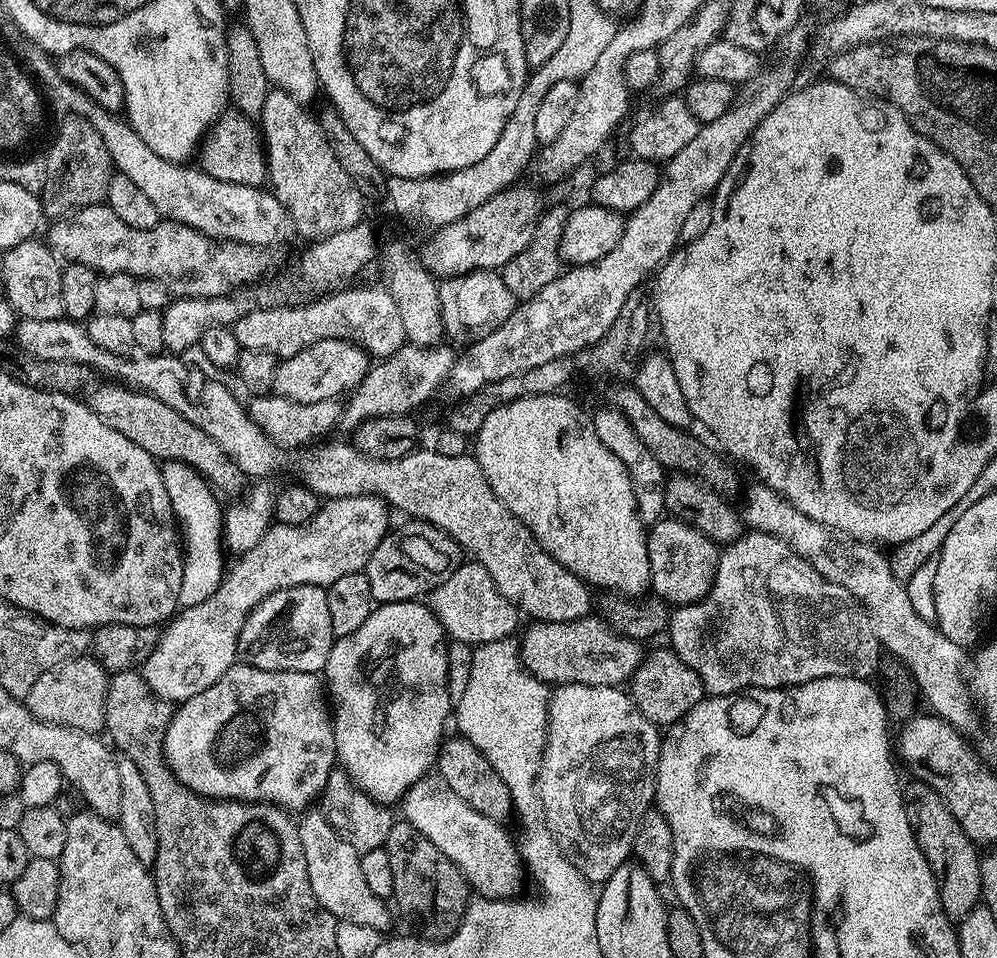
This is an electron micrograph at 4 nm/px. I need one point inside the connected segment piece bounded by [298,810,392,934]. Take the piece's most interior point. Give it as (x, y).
(334, 866)

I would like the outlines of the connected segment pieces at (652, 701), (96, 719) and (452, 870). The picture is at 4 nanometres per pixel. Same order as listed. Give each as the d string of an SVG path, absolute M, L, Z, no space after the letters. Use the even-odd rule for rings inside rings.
M671 647L656 648L649 651L641 660L638 670L630 681L630 695L636 703L636 709L647 718L651 724L657 726L671 726L680 723L680 719L698 702L705 699L706 693L702 686L702 678L678 658L678 654Z
M85 654L68 660L61 668L50 670L30 686L30 694L26 703L30 714L42 722L70 726L74 730L82 730L93 734L104 728L106 714L106 690L109 673L91 655Z
M403 818L393 821L383 848L390 858L394 903L416 920L415 931L428 942L443 942L453 936L470 899L470 885L459 866Z

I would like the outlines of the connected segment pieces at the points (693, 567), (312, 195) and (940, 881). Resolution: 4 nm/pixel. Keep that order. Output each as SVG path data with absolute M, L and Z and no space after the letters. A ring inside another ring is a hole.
M661 518L647 529L647 533L651 591L668 606L693 604L706 598L720 561L718 545L685 520Z
M272 88L258 122L268 155L269 185L291 214L295 233L315 242L360 224L366 202L335 157L317 119L308 111L288 91Z
M915 778L909 779L903 785L904 793L904 809L908 812L908 820L912 824L916 833L916 841L922 850L922 854L926 858L926 862L930 866L930 870L936 879L938 886L938 894L942 906L946 910L946 914L953 918L959 918L970 914L972 908L977 907L981 903L980 894L980 857L977 845L967 836L962 826L959 825L958 819L954 818L954 814L947 808L946 802L931 788L921 780Z

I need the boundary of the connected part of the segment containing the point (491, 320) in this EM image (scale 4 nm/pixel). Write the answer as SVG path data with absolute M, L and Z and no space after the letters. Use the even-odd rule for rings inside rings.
M499 271L467 272L461 276L450 276L439 281L440 305L444 335L449 341L457 340L460 346L467 346L486 338L517 306L517 298L506 290L506 282Z

